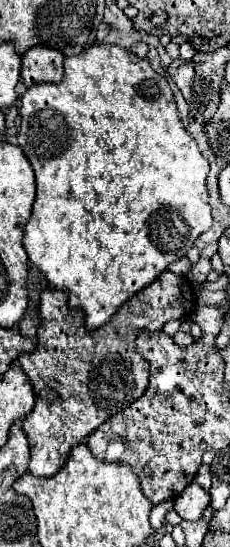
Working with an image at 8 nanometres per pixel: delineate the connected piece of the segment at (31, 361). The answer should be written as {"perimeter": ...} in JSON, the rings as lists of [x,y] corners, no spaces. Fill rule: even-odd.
{"perimeter":[[[164,270],[152,284],[124,302],[104,326],[86,330],[84,312],[68,308],[68,294],[62,290],[44,290],[40,294],[42,322],[36,350],[18,358],[36,392],[32,412],[22,418],[30,442],[28,470],[34,476],[54,476],[76,444],[86,442],[90,432],[146,392],[150,364],[136,350],[140,330],[162,332],[166,322],[180,320],[194,304],[196,294],[190,280]]]}

